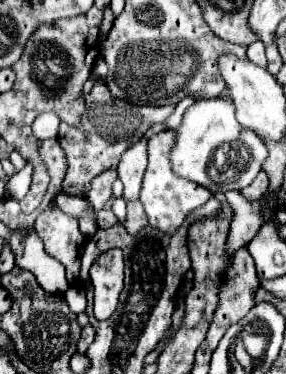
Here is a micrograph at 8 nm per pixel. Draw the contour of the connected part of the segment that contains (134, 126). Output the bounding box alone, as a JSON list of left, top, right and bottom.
[59,82,173,196]

